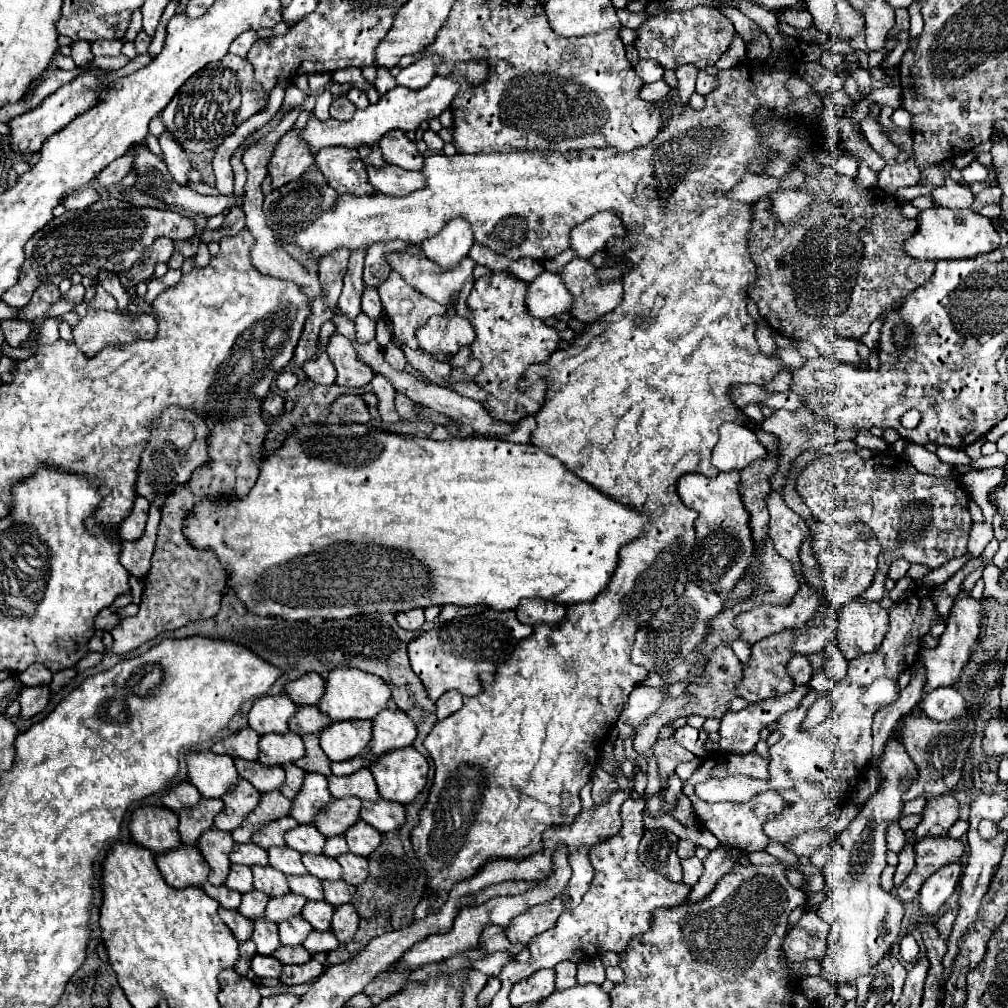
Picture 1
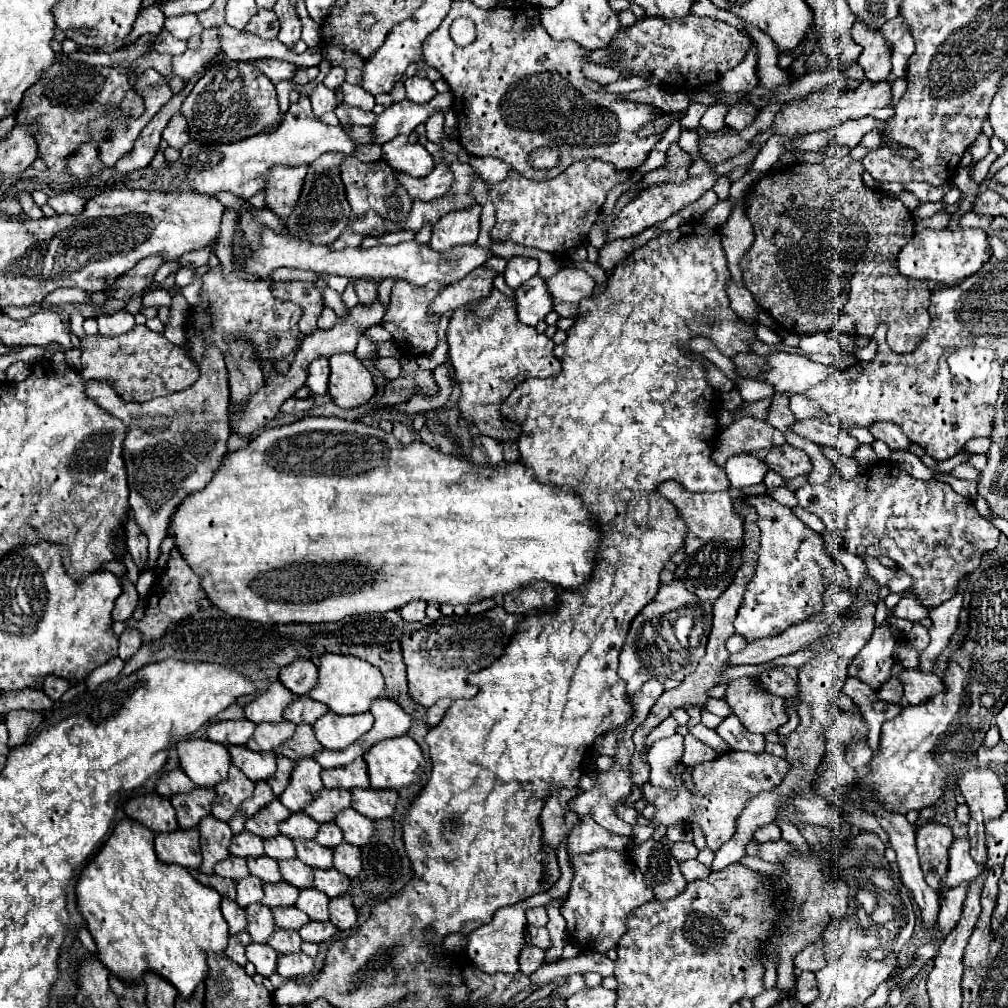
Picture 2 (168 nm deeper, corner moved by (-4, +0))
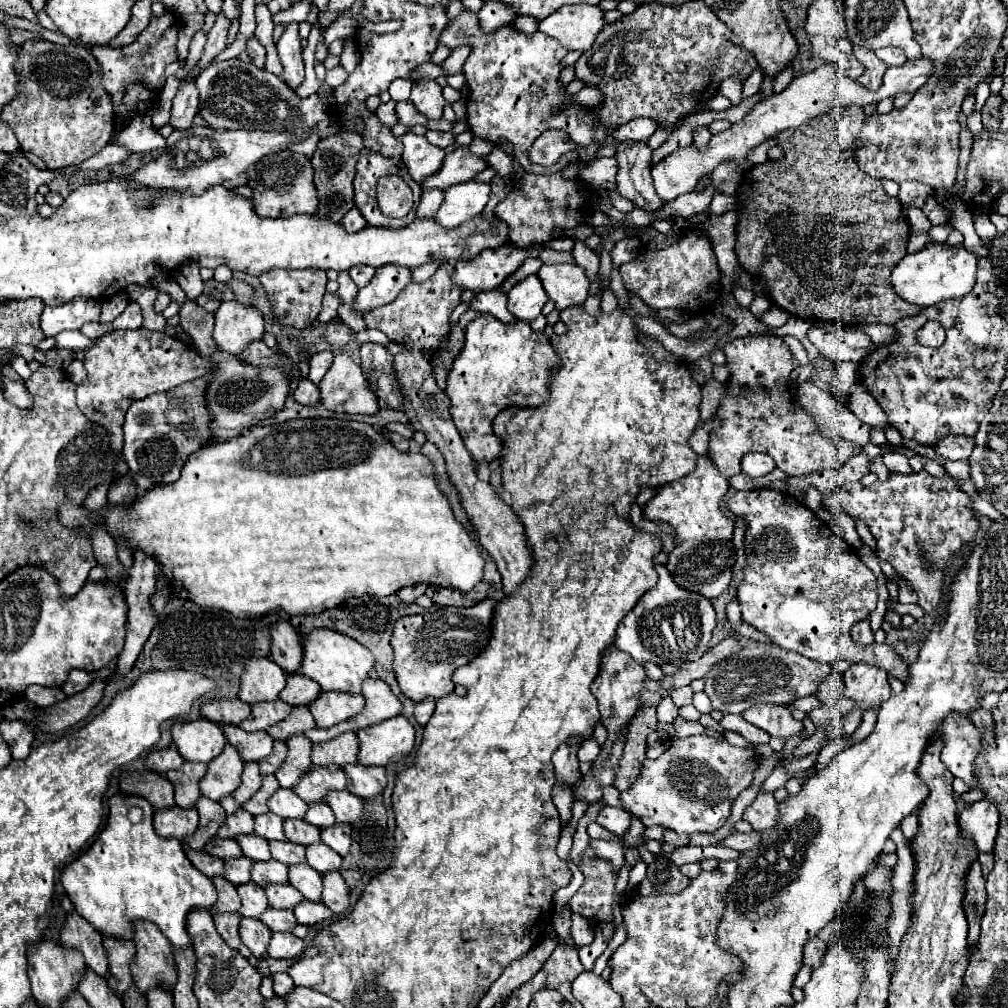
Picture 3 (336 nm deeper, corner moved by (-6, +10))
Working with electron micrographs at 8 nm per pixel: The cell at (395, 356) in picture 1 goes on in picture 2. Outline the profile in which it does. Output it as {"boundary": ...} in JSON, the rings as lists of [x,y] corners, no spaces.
{"boundary":[[[392,356],[378,358],[376,366],[386,374],[388,380],[394,380],[394,378],[400,376],[400,358],[392,358]]]}

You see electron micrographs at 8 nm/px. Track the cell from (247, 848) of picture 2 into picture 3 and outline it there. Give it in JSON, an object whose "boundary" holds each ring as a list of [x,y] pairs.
{"boundary":[[[240,808],[240,812],[228,814],[226,822],[222,824],[220,832],[216,832],[216,836],[238,836],[238,834],[252,834],[254,832],[254,816],[246,810]]]}

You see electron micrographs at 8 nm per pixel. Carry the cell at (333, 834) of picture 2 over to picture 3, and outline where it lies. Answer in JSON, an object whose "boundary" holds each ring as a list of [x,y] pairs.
{"boundary":[[[320,802],[320,804],[308,804],[308,812],[304,814],[304,820],[314,824],[314,826],[332,826],[336,822],[332,808],[328,808],[328,804]]]}

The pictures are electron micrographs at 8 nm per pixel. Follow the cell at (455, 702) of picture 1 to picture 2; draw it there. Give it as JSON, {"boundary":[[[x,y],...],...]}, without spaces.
{"boundary":[[[442,698],[442,700],[438,700],[434,706],[430,706],[428,708],[428,724],[430,726],[436,726],[440,720],[442,720],[442,716],[446,714],[446,710],[448,710],[448,706],[452,704],[452,700],[450,698]]]}

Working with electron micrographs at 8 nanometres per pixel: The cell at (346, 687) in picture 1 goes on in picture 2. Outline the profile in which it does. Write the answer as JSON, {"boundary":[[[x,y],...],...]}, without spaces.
{"boundary":[[[322,654],[318,666],[318,686],[310,692],[310,698],[326,704],[334,714],[362,714],[368,712],[372,702],[382,696],[386,690],[380,670],[360,658],[340,656],[340,654]]]}

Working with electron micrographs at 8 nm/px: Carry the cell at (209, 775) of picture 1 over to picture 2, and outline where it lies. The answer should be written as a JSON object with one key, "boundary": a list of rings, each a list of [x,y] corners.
{"boundary":[[[184,740],[178,744],[180,766],[198,788],[214,788],[228,776],[230,752],[210,740]]]}

